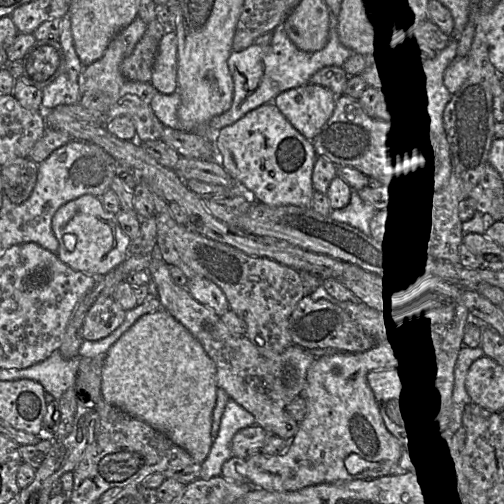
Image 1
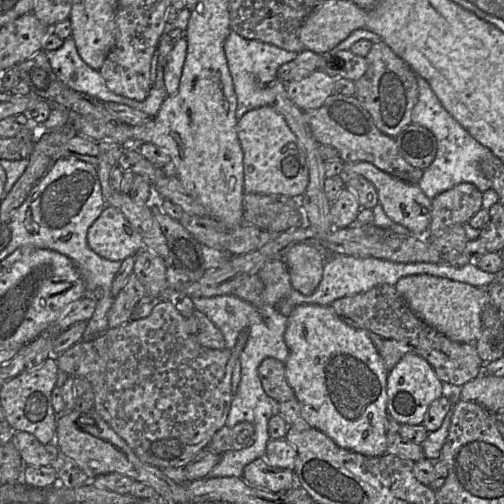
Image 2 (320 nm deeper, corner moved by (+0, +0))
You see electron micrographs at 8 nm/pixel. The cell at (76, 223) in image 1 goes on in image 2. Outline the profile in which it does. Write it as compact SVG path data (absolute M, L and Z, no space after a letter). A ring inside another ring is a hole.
M106 205L87 231L87 244L99 256L123 261L144 249L142 236L117 208Z

